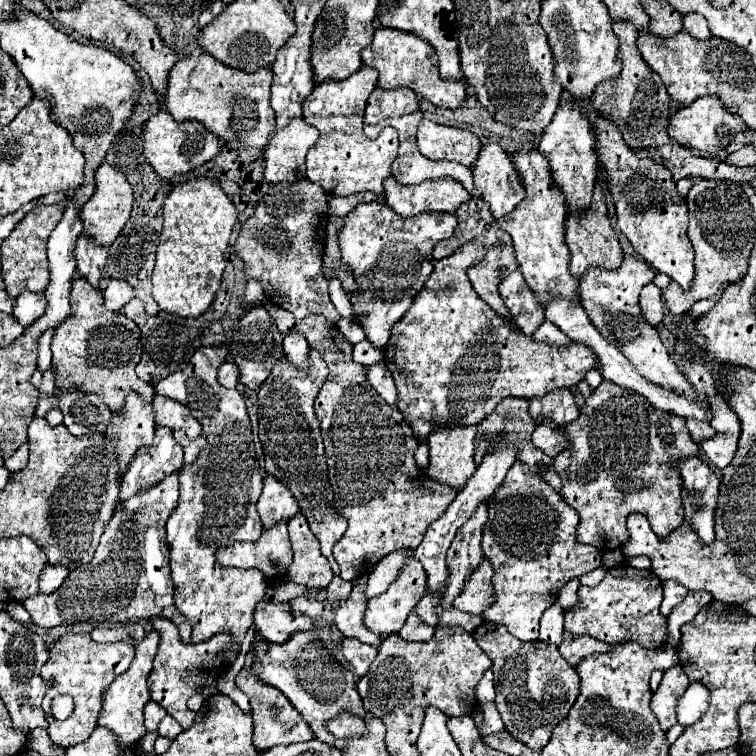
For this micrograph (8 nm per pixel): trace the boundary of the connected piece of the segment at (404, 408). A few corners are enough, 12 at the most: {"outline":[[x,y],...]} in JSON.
{"outline":[[472,240],[434,260],[384,362],[418,442],[598,364],[478,298]]}

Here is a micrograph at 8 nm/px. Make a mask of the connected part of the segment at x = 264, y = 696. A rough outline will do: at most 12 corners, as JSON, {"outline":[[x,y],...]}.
{"outline":[[254,652],[236,676],[250,698],[254,746],[312,740],[288,698],[252,672]]}

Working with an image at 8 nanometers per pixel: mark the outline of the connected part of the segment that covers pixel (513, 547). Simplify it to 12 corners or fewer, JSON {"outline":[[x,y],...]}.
{"outline":[[522,462],[488,502],[482,550],[518,640],[600,566],[578,512]]}

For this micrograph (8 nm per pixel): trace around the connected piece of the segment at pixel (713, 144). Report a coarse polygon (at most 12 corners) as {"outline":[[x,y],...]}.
{"outline":[[718,100],[680,108],[668,126],[684,148],[718,152],[746,130]]}

